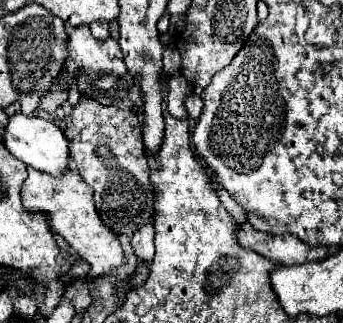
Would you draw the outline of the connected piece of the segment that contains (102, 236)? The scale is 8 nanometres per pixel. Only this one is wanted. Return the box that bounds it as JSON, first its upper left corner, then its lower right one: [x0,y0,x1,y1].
[23,167,123,277]

